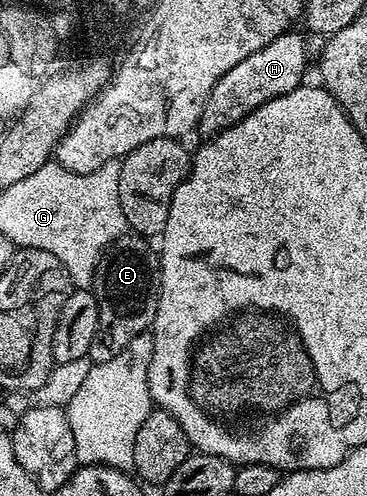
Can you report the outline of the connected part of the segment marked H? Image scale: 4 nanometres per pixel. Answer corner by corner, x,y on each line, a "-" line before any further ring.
290,31
271,39
267,47
259,47
259,51
247,55
247,59
235,63
235,67
211,87
211,95
207,95
207,103
203,103
203,115
197,124
202,138
215,137
227,131
227,127
235,127
235,123
263,107
263,103
279,99
279,95
287,95
287,91
295,91
306,80
305,64
308,61
309,49
304,39
297,31

